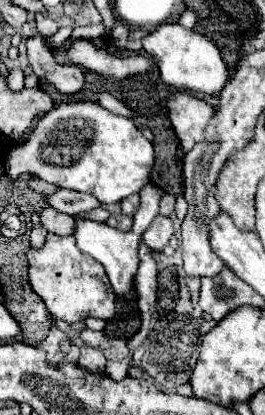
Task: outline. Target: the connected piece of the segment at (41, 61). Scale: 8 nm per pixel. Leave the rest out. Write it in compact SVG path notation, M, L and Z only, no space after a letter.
M39 35L27 39L29 63L39 79L51 83L63 95L75 95L85 85L85 73L77 65L59 65Z

